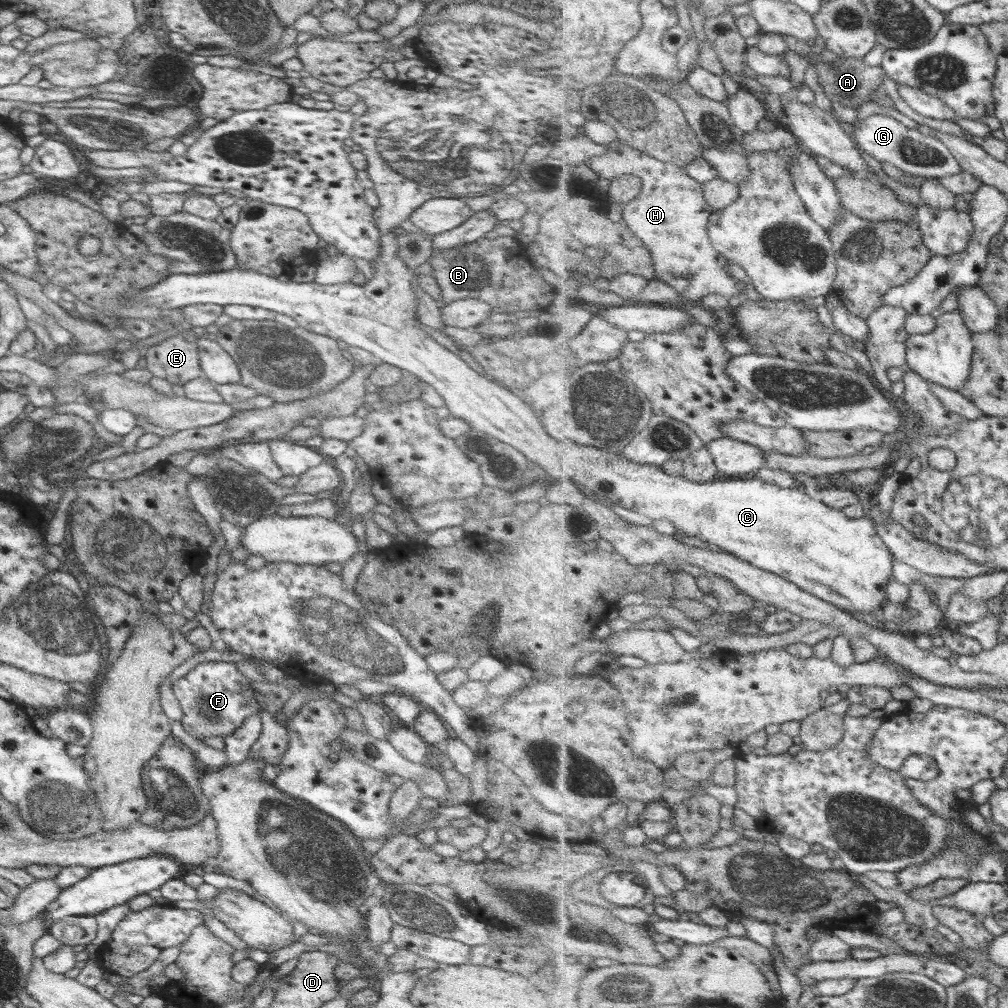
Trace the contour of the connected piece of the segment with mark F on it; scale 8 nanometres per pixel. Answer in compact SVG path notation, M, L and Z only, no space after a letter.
M201 662L196 664L172 684L172 694L180 704L183 716L180 722L192 737L225 737L235 732L248 716L260 710L253 697L249 681L243 677L232 662Z

